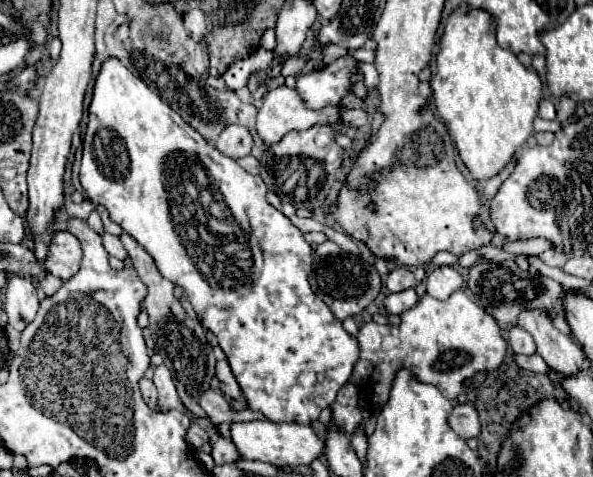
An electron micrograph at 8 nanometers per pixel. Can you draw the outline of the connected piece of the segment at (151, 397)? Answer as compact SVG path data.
M141 379L139 381L139 389L141 389L141 393L143 393L143 401L151 407L151 409L155 409L157 407L157 391L155 391L155 385L153 385L153 381L149 381L149 379Z

